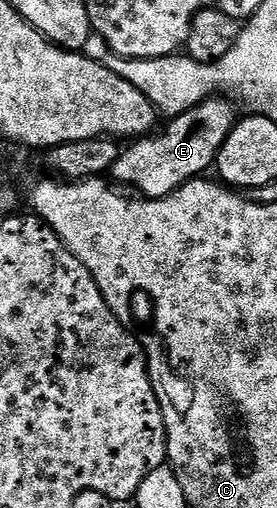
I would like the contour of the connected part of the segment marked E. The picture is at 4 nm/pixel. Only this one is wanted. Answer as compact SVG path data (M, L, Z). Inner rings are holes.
M225 98L204 100L183 114L172 117L165 129L162 127L156 134L134 139L130 143L133 145L126 147L115 162L112 179L130 184L134 188L132 191L146 200L162 200L183 187L188 180L204 177L208 173L205 171L216 165L219 150L239 119L239 113L232 106Z

